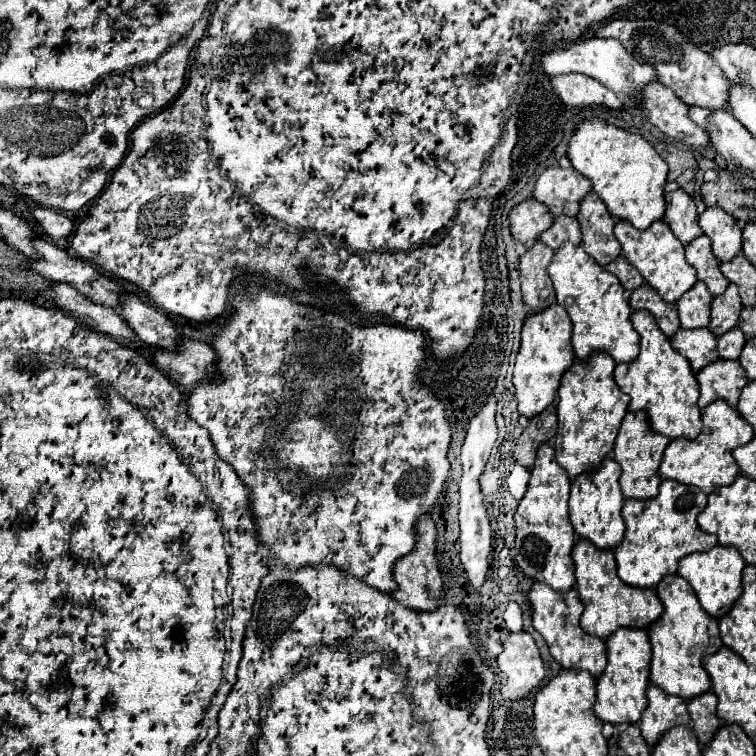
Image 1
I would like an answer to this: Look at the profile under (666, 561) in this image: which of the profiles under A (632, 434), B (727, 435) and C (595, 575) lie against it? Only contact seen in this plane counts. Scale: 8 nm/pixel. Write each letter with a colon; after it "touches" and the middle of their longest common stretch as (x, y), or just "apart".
A: touches (648, 497)
B: touches (686, 484)
C: touches (624, 581)

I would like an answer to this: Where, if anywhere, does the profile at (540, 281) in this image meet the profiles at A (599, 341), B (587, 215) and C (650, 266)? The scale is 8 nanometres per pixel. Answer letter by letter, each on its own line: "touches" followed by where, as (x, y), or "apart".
A: touches (550, 277)
B: apart
C: apart

